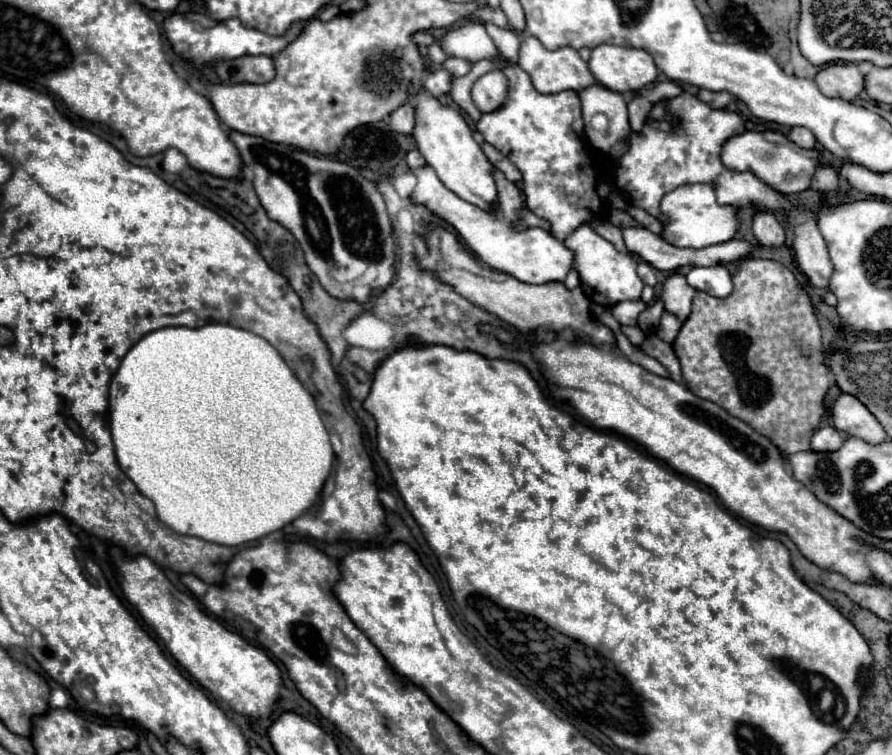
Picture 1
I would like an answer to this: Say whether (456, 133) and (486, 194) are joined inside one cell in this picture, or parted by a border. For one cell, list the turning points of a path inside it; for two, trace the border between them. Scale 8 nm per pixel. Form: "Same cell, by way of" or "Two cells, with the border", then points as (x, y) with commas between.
Same cell, by way of (466, 166)

